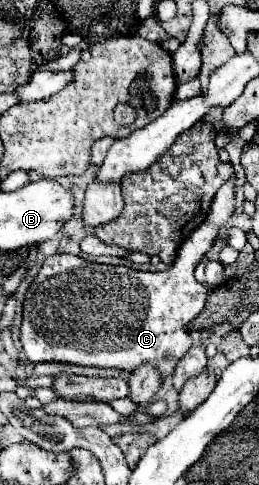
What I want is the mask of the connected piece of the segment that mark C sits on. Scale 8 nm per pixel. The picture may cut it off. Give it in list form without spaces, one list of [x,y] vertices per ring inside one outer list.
[[[236,172],[214,194],[206,220],[188,236],[188,240],[178,250],[174,264],[168,270],[142,272],[126,266],[106,266],[106,264],[86,262],[80,256],[72,256],[72,254],[48,256],[40,272],[32,280],[24,300],[22,326],[20,326],[20,342],[22,342],[24,358],[32,364],[62,362],[74,366],[116,368],[124,372],[134,372],[140,364],[152,364],[162,378],[172,374],[176,362],[192,346],[188,324],[202,312],[206,302],[206,288],[196,282],[194,268],[214,246],[220,226],[234,214],[234,206],[236,206],[234,186],[236,186]]]

